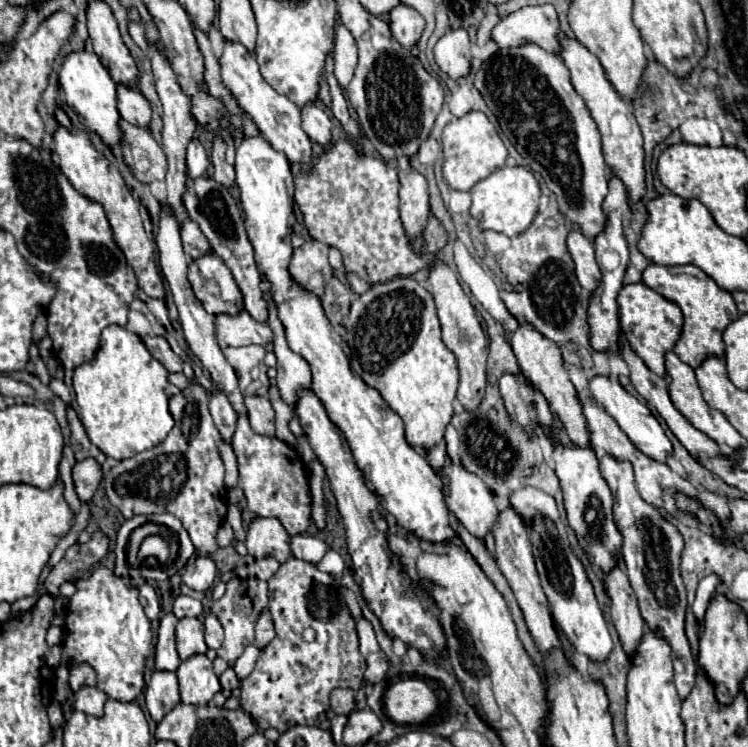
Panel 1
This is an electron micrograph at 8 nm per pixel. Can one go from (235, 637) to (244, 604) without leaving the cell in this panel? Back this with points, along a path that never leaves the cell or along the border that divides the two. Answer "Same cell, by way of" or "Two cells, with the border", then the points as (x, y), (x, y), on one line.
Same cell, by way of (240, 620)

